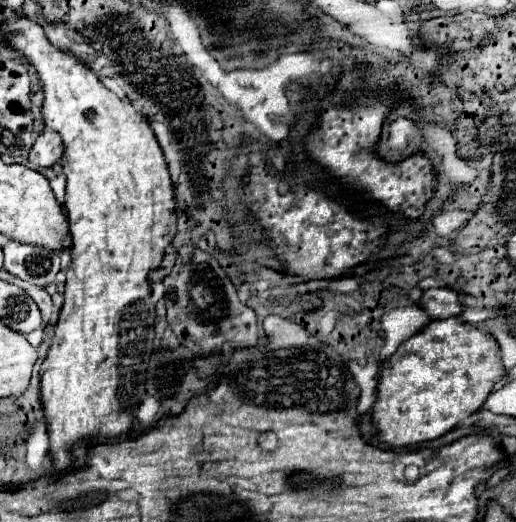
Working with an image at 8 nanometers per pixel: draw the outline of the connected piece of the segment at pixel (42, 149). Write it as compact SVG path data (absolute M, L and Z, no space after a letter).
M52 130L50 132L42 132L36 138L28 160L30 160L30 164L34 164L38 168L46 168L46 166L52 166L52 164L60 162L62 150L64 150L64 146L62 146L60 134L52 132Z

